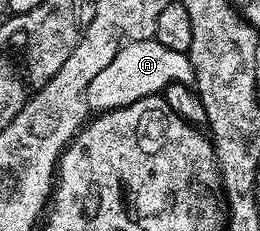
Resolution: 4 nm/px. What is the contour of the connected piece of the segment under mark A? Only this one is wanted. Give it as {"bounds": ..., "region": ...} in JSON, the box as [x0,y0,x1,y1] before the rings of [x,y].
{"bounds":[87,40,194,113],"region":[[[136,40],[120,49],[119,54],[91,79],[87,89],[87,103],[90,112],[105,113],[119,107],[130,106],[143,98],[156,96],[168,85],[188,85],[194,79],[194,68],[191,67],[188,54],[171,51],[157,40]]]}

